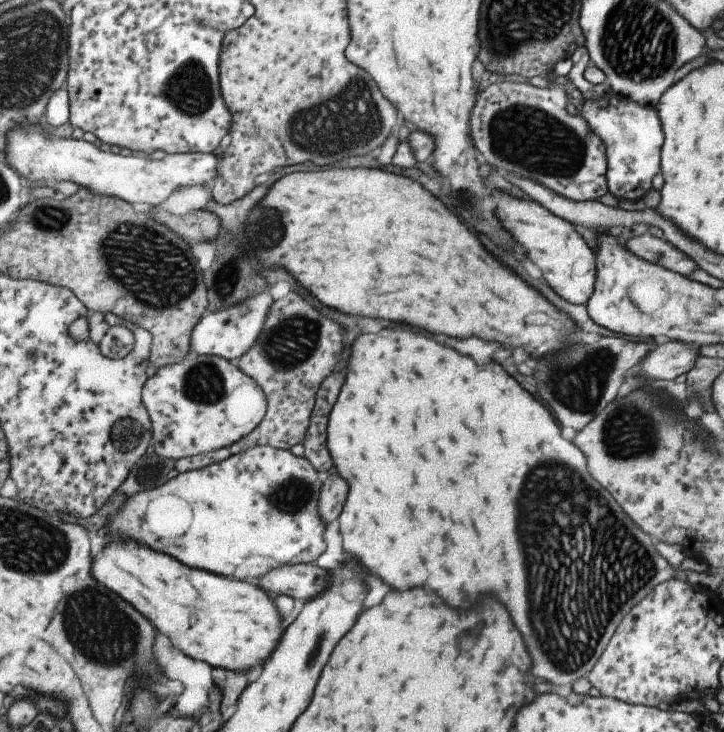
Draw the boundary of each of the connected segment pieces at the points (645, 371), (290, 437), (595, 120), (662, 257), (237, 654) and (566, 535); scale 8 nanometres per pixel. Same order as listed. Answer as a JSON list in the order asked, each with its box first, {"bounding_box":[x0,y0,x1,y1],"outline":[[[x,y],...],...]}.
[{"bounding_box":[639,341,699,380],"outline":[[[667,341],[667,344],[657,346],[651,350],[639,368],[641,378],[647,380],[673,380],[679,374],[685,374],[685,370],[693,368],[693,362],[699,357],[695,344],[679,344],[677,341]]]},{"bounding_box":[227,291,342,455],"outline":[[[289,291],[282,298],[272,300],[263,325],[261,325],[259,338],[239,357],[237,367],[249,378],[252,378],[263,392],[266,411],[259,424],[253,427],[249,434],[227,447],[230,455],[261,445],[269,445],[271,448],[288,451],[291,446],[302,442],[308,429],[315,393],[323,379],[333,373],[333,368],[339,362],[341,335],[342,328],[336,322],[321,316],[313,306],[307,304],[304,298],[299,298],[295,292]]]},{"bounding_box":[580,90,664,203],"outline":[[[607,90],[596,99],[581,104],[580,116],[605,147],[608,191],[620,203],[639,202],[651,189],[653,176],[660,172],[660,148],[664,139],[657,111],[651,105],[639,106],[624,96]]]},{"bounding_box":[626,232,697,276],"outline":[[[649,232],[633,240],[627,240],[626,249],[647,262],[665,266],[681,276],[687,276],[697,268],[693,262],[689,266],[690,258],[686,254],[667,241],[653,237]]]},{"bounding_box":[90,539,282,670],"outline":[[[110,539],[103,545],[101,554],[92,557],[90,575],[125,598],[185,656],[203,660],[209,666],[245,670],[265,660],[275,649],[282,633],[280,615],[257,586],[187,568],[133,541]]]},{"bounding_box":[325,328,681,685],"outline":[[[383,328],[377,334],[361,334],[353,340],[345,380],[337,402],[328,414],[325,442],[329,456],[333,458],[332,465],[349,486],[343,510],[336,518],[339,532],[343,534],[342,550],[353,556],[365,570],[385,580],[391,588],[405,590],[409,586],[431,586],[431,590],[451,608],[465,608],[467,602],[475,600],[477,590],[487,588],[507,608],[515,628],[521,632],[533,660],[531,674],[551,685],[572,684],[586,676],[625,614],[654,586],[671,579],[673,571],[681,570],[680,566],[672,569],[655,551],[652,538],[623,512],[607,490],[590,477],[581,450],[559,436],[559,428],[553,424],[549,412],[537,404],[501,366],[491,362],[477,366],[465,354],[435,342],[433,338],[421,336],[419,332],[413,334],[403,328]]]}]

